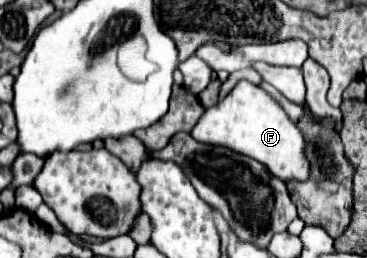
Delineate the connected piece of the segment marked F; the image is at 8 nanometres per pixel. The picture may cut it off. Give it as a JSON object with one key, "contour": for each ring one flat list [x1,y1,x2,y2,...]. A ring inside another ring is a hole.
{"contour":[[239,80,225,98,207,108,189,134,201,144,225,146,233,152,255,158,281,180,303,180,309,174,303,134,281,108,281,104,277,104,265,90,247,80]]}

